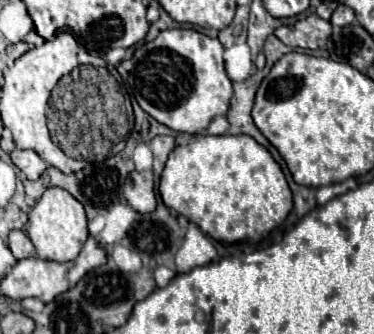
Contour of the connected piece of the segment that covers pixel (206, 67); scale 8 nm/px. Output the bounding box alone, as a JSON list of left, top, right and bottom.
[132,29,234,135]

